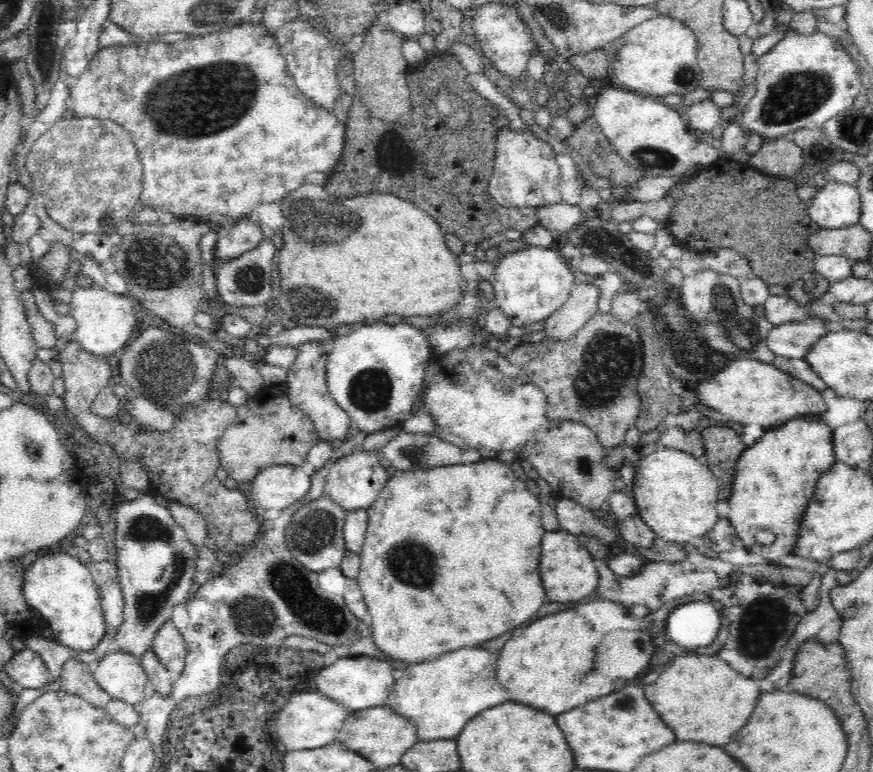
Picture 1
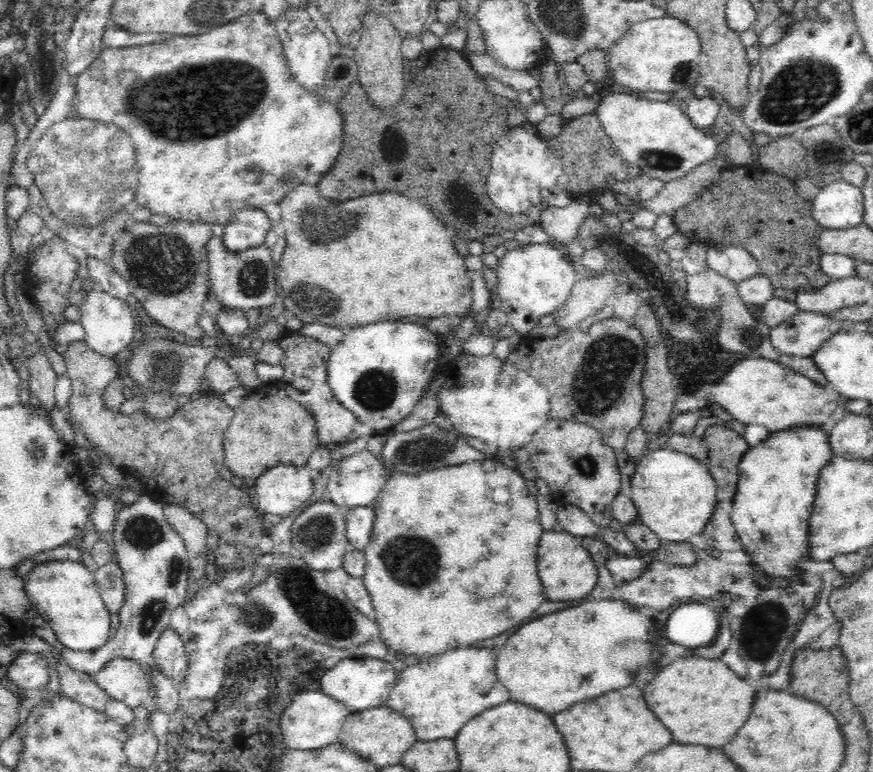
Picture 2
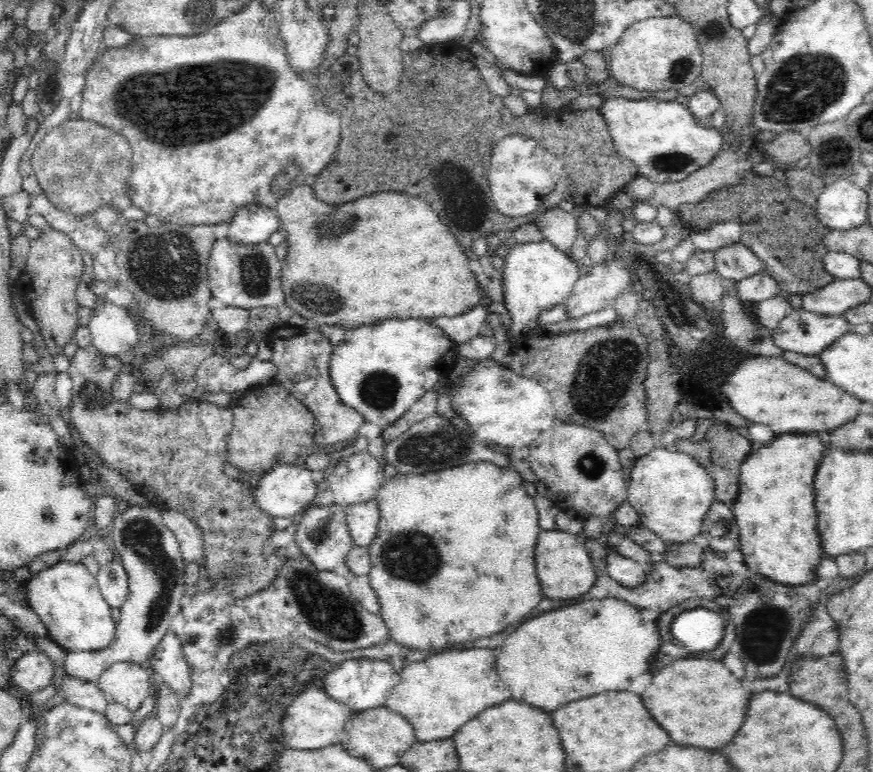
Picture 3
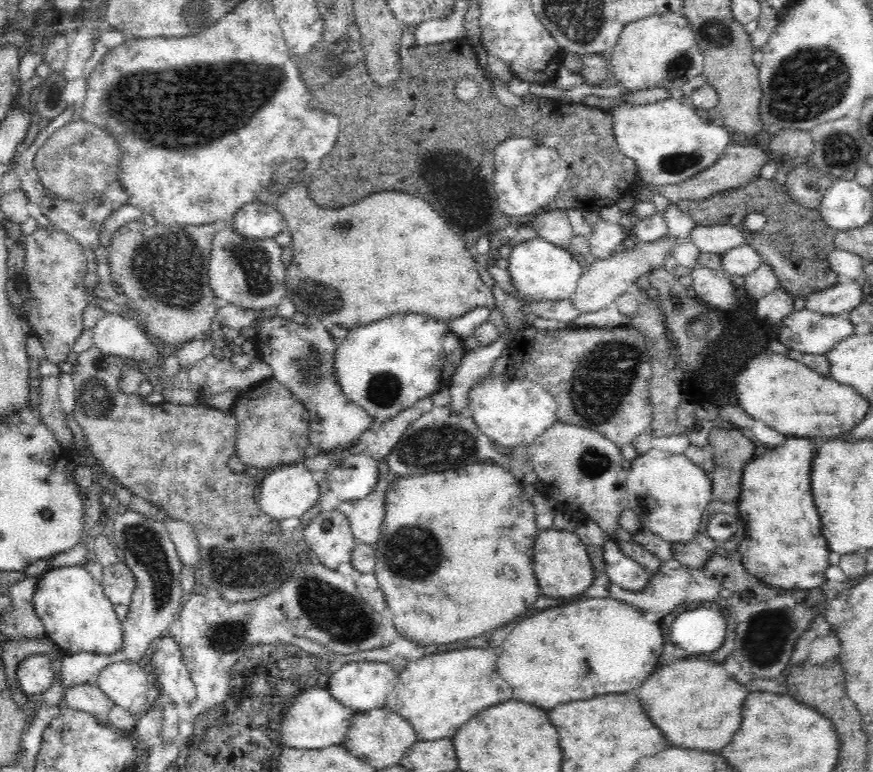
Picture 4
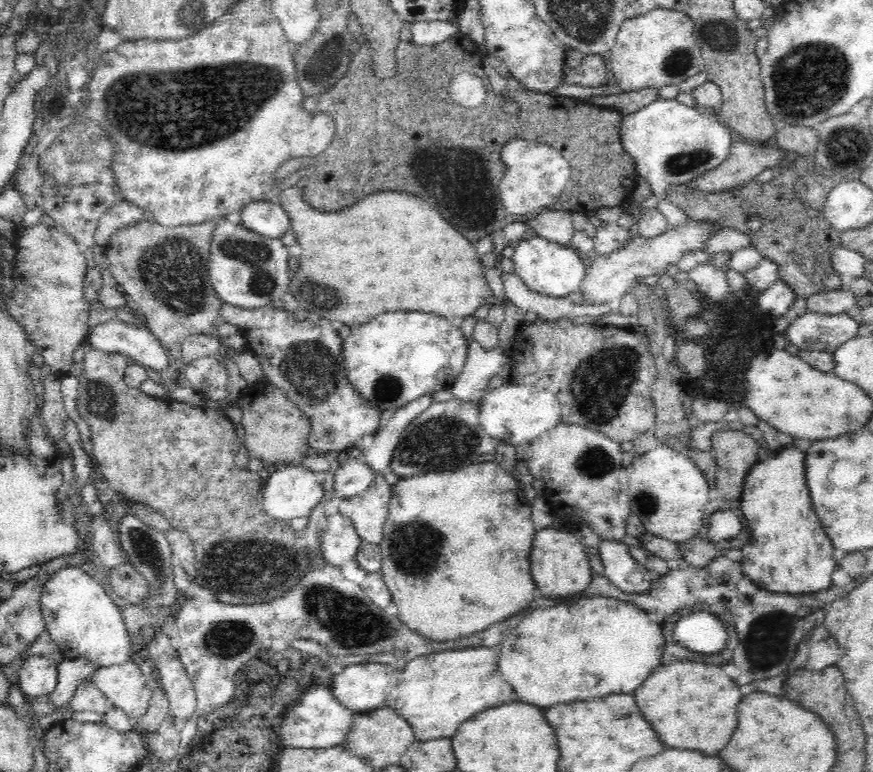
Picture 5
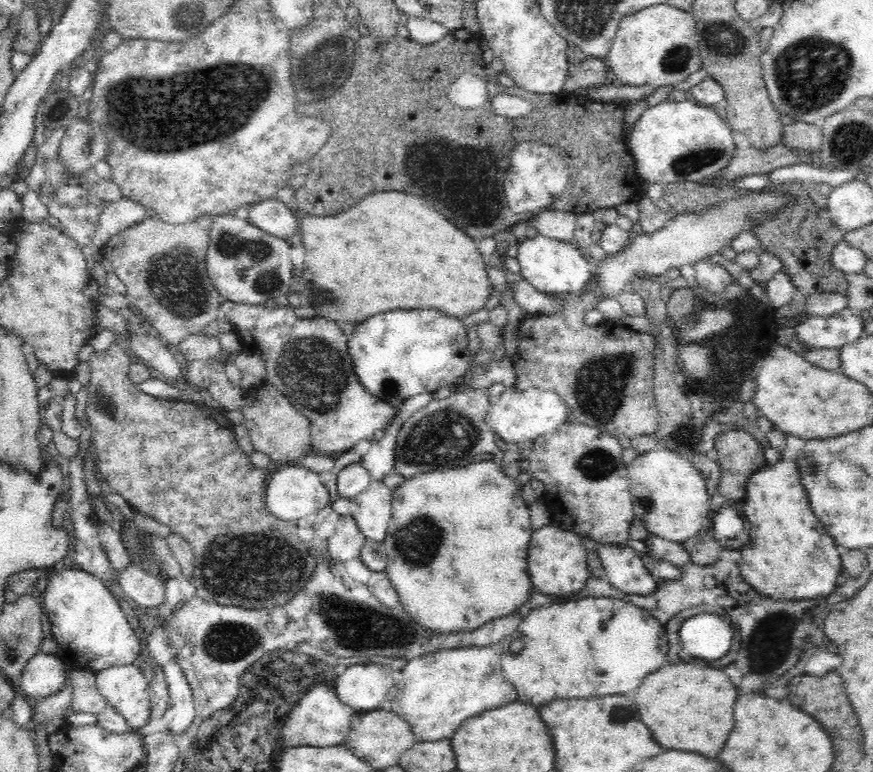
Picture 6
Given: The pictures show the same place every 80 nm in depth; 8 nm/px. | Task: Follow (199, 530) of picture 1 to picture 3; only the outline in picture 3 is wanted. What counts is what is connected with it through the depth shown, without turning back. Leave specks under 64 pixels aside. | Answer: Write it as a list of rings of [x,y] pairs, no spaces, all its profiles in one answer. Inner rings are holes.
[[[161,510],[163,522],[178,541],[186,563],[201,562],[204,556],[203,536],[198,527],[187,516],[174,510]]]

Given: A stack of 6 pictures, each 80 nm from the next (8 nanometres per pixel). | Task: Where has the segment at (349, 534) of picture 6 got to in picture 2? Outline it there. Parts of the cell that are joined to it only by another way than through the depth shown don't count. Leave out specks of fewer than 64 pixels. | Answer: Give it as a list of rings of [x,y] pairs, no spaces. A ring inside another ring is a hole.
[[[331,500],[306,504],[298,513],[292,526],[291,542],[294,553],[310,567],[319,571],[336,570],[342,567],[346,553],[351,549],[346,532],[346,511]]]

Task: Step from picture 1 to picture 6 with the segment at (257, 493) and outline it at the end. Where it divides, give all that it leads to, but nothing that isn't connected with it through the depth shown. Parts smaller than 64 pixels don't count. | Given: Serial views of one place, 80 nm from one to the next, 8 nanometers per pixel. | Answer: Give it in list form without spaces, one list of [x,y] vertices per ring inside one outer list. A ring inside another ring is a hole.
[[[284,465],[266,484],[266,505],[274,516],[284,521],[297,522],[302,518],[312,519],[330,502],[330,490],[320,480],[319,473],[298,465]]]

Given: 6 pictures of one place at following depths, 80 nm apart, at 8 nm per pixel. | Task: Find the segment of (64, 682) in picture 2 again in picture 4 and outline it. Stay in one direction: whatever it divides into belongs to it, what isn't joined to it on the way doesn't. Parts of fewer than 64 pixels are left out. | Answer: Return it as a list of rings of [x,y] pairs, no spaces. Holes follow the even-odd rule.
[[[79,684],[74,688],[68,688],[63,693],[66,706],[92,716],[105,716],[109,712],[111,702],[96,684]]]

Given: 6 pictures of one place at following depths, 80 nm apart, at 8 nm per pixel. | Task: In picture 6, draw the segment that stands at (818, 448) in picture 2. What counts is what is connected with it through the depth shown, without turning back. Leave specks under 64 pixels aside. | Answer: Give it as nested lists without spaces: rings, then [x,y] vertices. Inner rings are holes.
[[[780,460],[767,463],[752,473],[746,484],[743,511],[750,521],[750,542],[739,549],[741,554],[740,572],[744,582],[748,582],[756,592],[772,600],[814,600],[832,596],[838,587],[838,576],[843,574],[842,549],[826,534],[824,526],[814,518],[808,506],[806,491],[802,488],[794,460]]]

